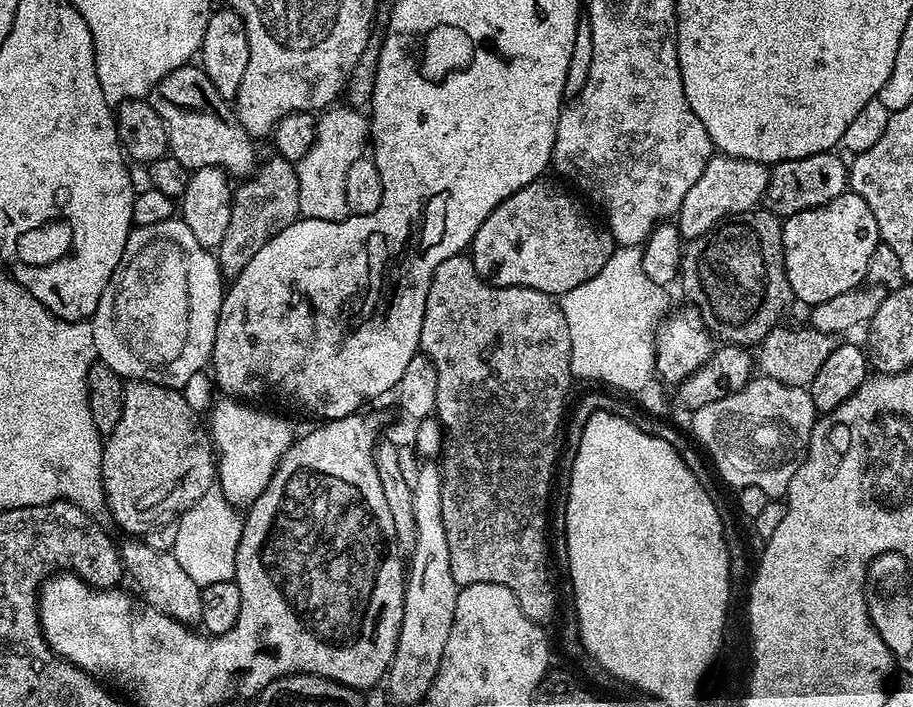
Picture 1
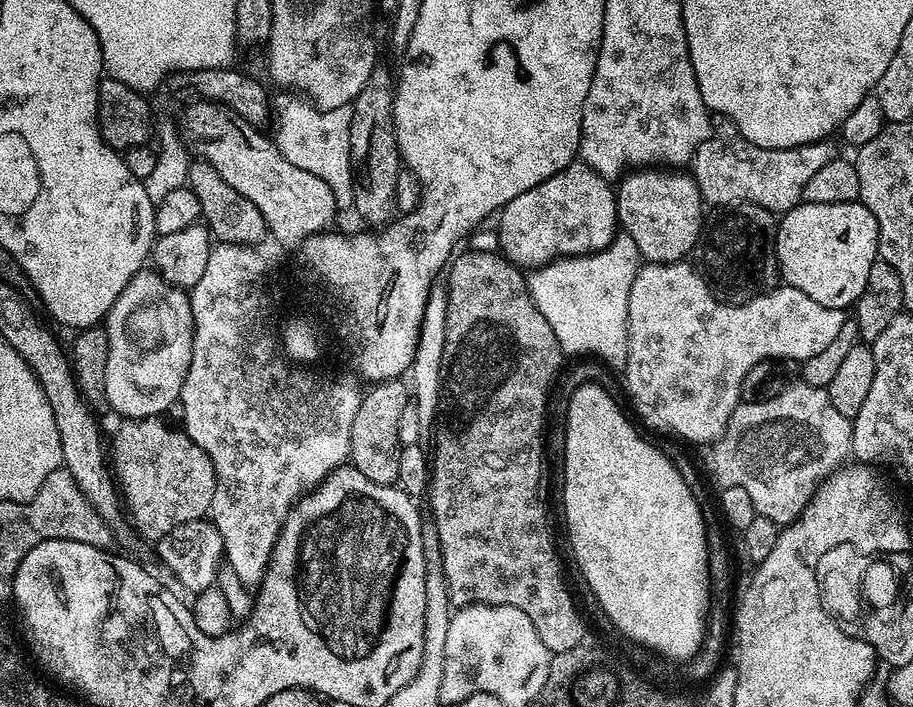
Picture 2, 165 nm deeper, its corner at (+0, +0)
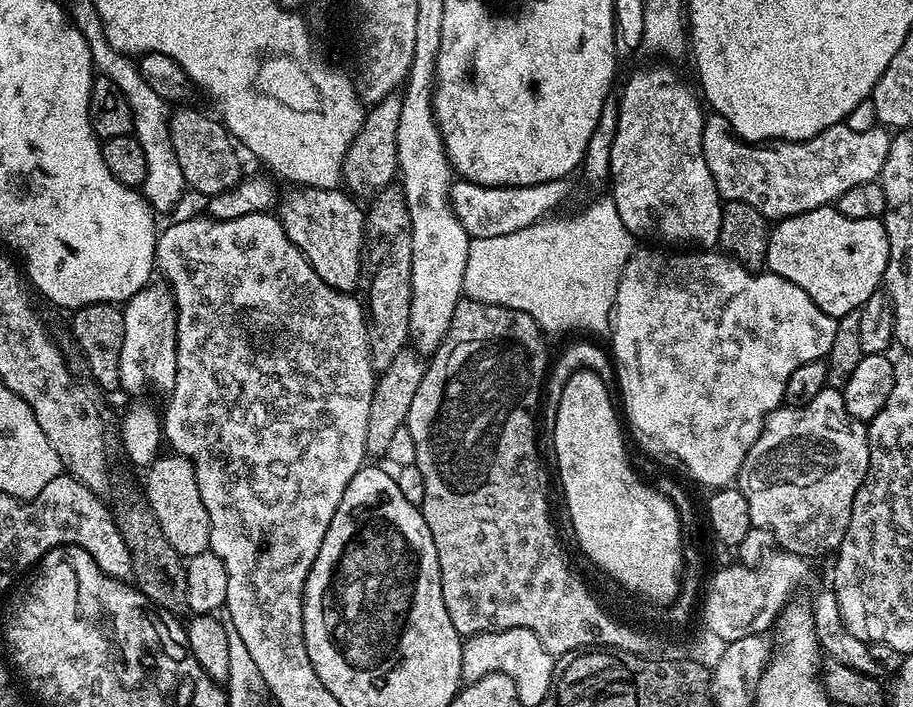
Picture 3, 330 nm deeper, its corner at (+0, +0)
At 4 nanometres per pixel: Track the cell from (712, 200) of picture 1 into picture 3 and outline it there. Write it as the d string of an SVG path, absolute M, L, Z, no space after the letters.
M712 114L705 119L702 130L702 154L706 154L706 166L710 166L714 186L718 186L725 201L737 200L749 204L763 216L779 222L786 216L827 208L839 200L842 194L846 194L846 190L876 180L886 162L886 154L890 154L891 141L889 129L883 126L870 130L850 130L847 123L843 123L830 126L809 140L781 140L775 146L769 146L764 142L741 140L732 131L726 118Z

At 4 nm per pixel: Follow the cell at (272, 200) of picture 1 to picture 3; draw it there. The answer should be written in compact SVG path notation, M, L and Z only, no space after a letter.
M186 106L177 107L169 118L170 141L173 142L178 163L182 166L182 177L191 191L193 188L194 191L201 192L201 197L217 196L235 186L242 178L237 145L232 133L215 115L207 116L196 108L184 107Z

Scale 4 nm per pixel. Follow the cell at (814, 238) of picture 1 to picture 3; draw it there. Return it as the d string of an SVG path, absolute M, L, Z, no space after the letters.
M834 206L810 210L806 214L786 216L769 231L767 271L802 286L810 298L826 314L837 318L857 311L884 283L884 271L888 265L888 239L883 219L846 218Z

